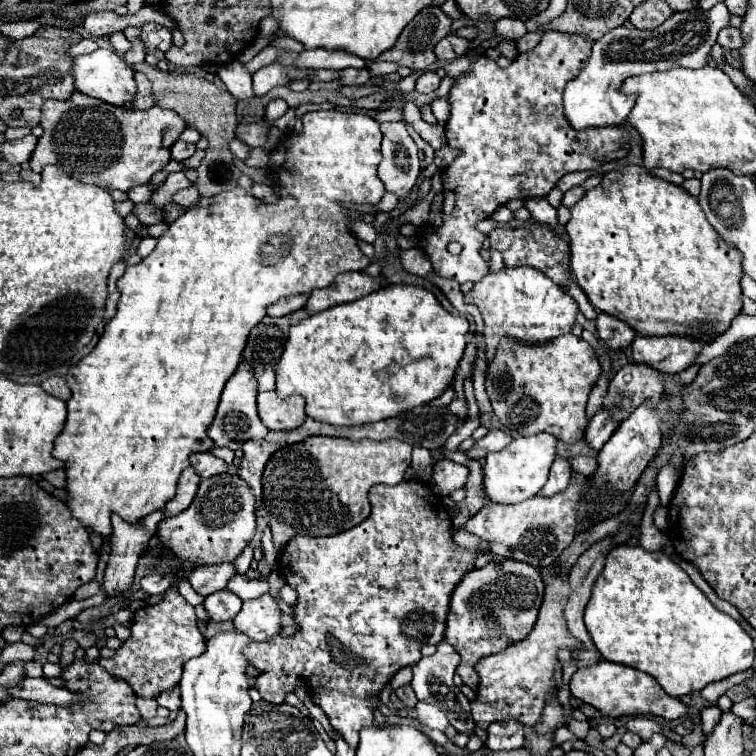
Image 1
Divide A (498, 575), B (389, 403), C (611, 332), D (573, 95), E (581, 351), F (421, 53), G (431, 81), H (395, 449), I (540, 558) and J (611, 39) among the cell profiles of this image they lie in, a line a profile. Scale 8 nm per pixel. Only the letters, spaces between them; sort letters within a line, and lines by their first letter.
A
B
C
D J
E
F
G
H
I

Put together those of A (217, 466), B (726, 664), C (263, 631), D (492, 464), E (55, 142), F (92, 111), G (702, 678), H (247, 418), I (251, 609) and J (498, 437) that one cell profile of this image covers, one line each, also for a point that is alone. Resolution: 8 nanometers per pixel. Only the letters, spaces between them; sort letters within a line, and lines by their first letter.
A
B G
C I
D
E F
H
J

